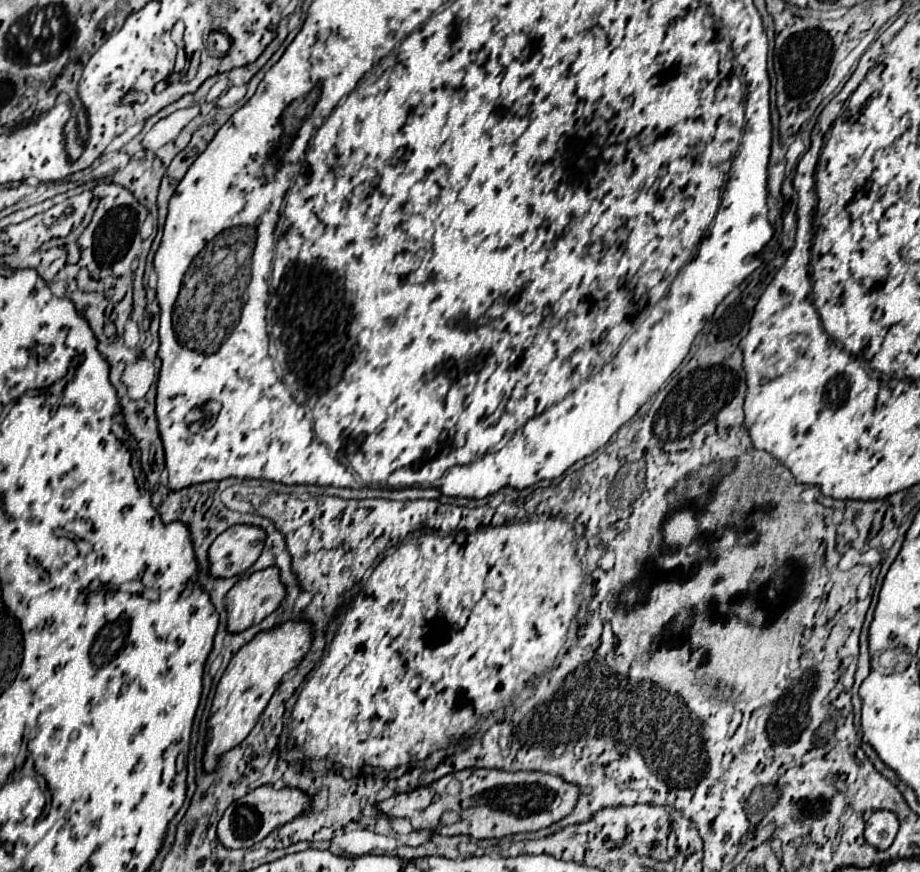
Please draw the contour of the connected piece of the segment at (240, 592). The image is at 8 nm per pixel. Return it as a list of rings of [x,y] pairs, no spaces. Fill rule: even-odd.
[[[268,567],[264,571],[252,573],[250,577],[240,579],[226,595],[226,611],[228,611],[228,633],[242,633],[250,625],[258,625],[264,617],[268,617],[284,599],[286,589],[278,579],[278,569]]]

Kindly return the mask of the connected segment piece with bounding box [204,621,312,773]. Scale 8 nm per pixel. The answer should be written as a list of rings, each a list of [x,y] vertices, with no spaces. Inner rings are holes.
[[[288,621],[276,629],[264,631],[256,635],[250,643],[246,643],[228,663],[212,701],[210,711],[210,739],[204,753],[204,771],[216,771],[220,757],[240,745],[252,727],[256,725],[260,713],[268,705],[272,693],[276,691],[284,673],[292,671],[300,659],[306,655],[310,647],[310,623]]]

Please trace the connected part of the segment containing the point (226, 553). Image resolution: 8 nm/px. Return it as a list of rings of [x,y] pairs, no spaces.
[[[234,525],[226,529],[208,549],[208,571],[212,577],[242,575],[260,555],[264,547],[264,531],[252,525]]]

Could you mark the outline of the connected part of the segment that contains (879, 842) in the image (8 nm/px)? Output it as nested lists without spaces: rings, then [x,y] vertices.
[[[876,811],[872,817],[866,821],[866,841],[874,845],[876,849],[888,849],[896,837],[898,829],[898,819],[894,813],[888,811]]]

